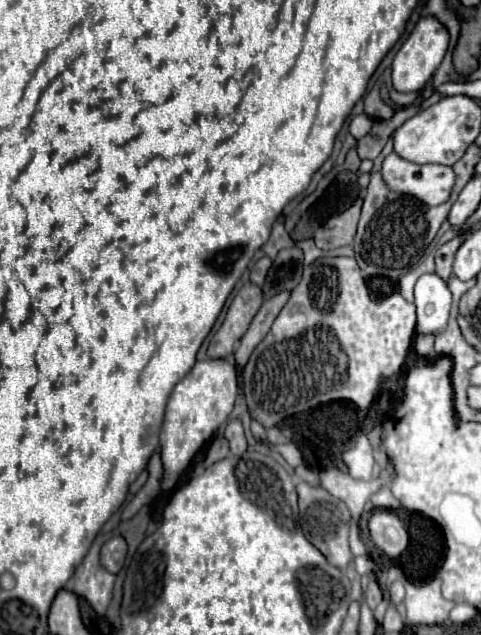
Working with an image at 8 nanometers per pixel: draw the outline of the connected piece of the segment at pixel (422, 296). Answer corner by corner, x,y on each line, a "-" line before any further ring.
422,275
414,287
416,333
440,335
446,329
452,295
446,283
436,275

